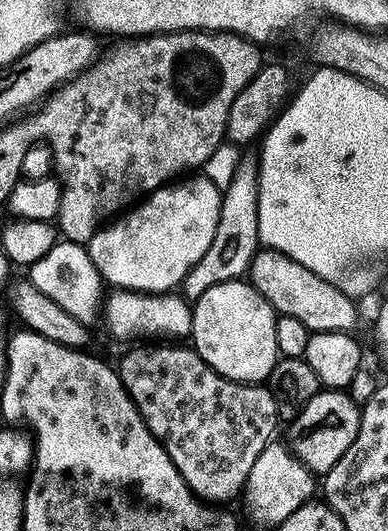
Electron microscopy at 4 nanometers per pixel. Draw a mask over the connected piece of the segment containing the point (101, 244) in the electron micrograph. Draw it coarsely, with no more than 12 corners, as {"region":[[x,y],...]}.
{"region":[[186,177],[92,236],[107,284],[166,293],[204,257],[222,191]]}

